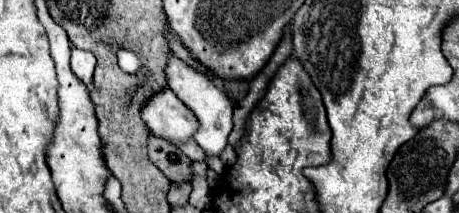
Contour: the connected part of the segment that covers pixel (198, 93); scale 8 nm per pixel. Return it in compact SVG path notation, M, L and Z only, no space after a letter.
M169 54L169 66L165 66L165 78L169 78L169 88L177 94L177 98L181 98L181 102L189 110L193 110L193 114L199 122L199 128L197 128L197 134L193 134L193 140L207 154L219 156L225 148L225 138L229 136L229 132L233 128L233 120L231 120L233 102L225 96L225 92L213 80L209 80L205 74L191 68L187 62L177 58L175 54Z

